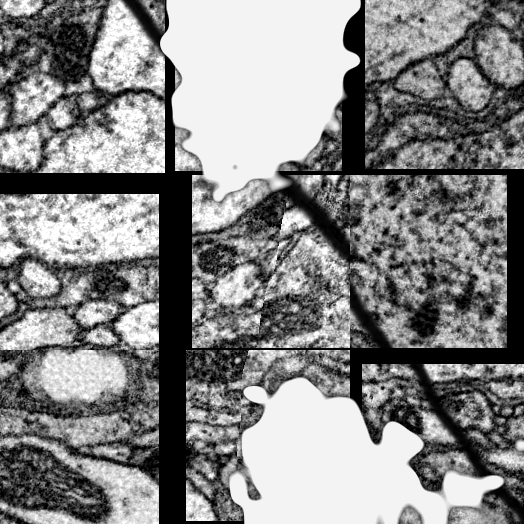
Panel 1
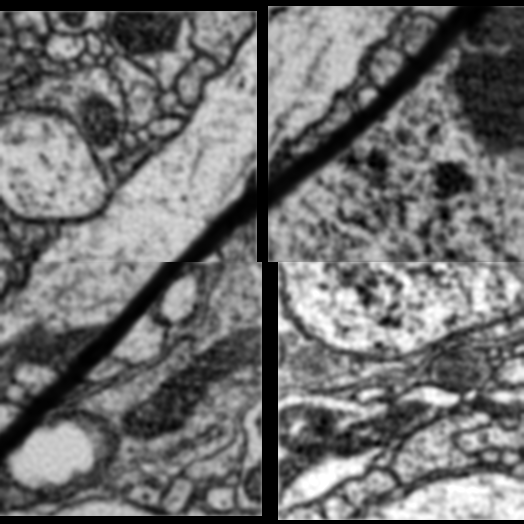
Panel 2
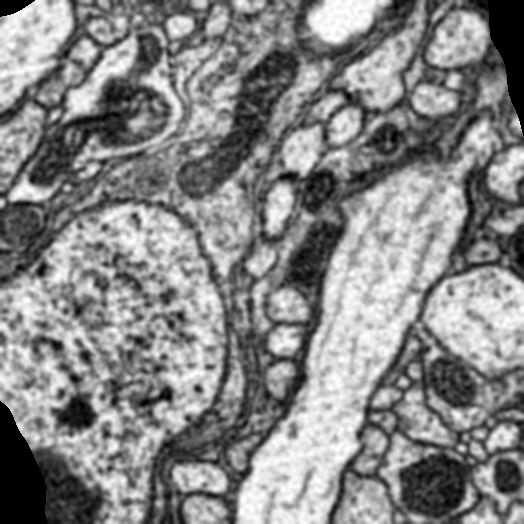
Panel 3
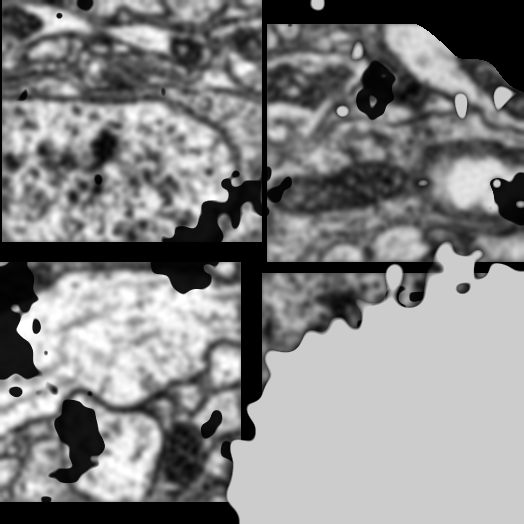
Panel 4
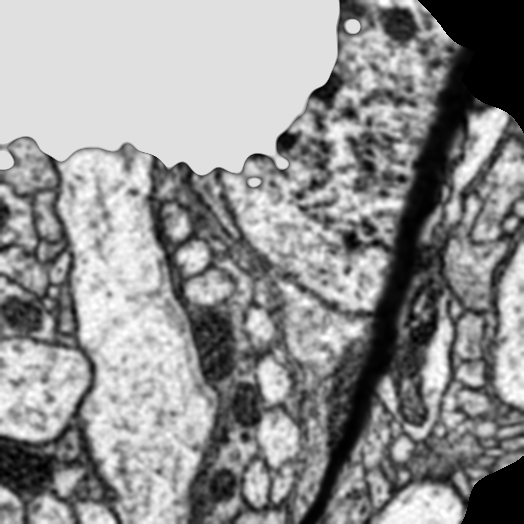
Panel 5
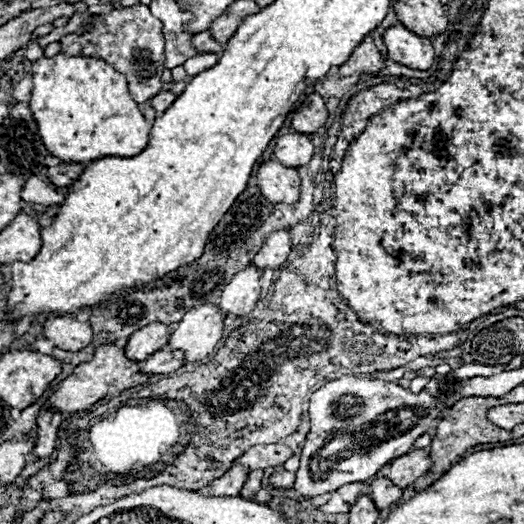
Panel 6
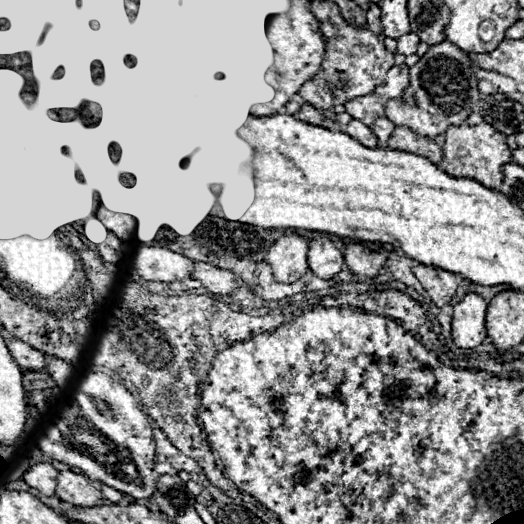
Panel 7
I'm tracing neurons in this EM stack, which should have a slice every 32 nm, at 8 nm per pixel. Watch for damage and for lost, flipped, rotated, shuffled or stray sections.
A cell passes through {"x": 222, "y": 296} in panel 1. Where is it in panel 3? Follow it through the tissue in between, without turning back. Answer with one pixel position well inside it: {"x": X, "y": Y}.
{"x": 278, "y": 202}

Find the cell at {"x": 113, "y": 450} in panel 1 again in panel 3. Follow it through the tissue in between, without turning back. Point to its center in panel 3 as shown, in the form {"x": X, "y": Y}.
{"x": 215, "y": 23}

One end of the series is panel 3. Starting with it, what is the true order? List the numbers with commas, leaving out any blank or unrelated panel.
3, 2, 5, 6, 7, 4, 1

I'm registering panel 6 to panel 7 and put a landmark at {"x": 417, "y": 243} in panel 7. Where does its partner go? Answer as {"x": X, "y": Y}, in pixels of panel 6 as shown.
{"x": 319, "y": 60}

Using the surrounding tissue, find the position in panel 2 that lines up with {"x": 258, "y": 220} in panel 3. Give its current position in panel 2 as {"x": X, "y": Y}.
{"x": 205, "y": 286}

